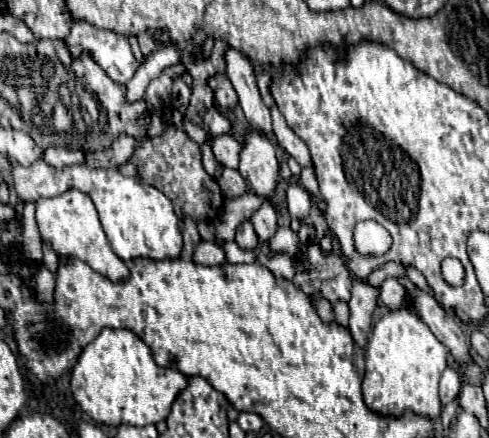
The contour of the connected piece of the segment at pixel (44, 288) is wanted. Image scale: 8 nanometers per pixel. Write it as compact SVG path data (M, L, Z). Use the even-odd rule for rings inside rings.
M43 265L39 273L35 275L37 281L37 301L39 303L53 303L53 291L55 291L55 277L51 271Z

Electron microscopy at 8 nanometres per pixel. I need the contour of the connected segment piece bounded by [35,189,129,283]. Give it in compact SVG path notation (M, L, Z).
M69 189L63 195L55 199L39 199L35 207L35 221L41 233L41 239L51 245L51 249L61 257L61 259L83 259L87 265L93 267L99 275L105 275L109 281L119 283L129 279L129 269L125 261L121 261L113 251L111 245L103 233L103 227L99 223L99 215L91 203L91 199L77 191Z

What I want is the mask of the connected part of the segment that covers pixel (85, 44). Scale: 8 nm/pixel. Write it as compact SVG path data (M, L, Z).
M85 21L73 23L73 29L65 37L65 43L73 57L89 51L93 61L119 85L125 85L139 67L127 37L97 29Z

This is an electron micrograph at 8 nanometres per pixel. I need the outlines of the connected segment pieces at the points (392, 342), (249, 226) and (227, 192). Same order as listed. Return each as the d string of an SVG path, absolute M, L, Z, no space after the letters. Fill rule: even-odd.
M397 309L383 315L371 333L365 353L365 379L363 399L365 405L379 415L401 415L405 409L437 419L441 413L439 403L439 377L447 367L447 347L421 323L409 309Z
M247 219L243 221L239 227L237 227L237 235L235 235L235 243L241 247L241 249L255 249L259 239L257 239L257 233L253 231L253 223Z
M231 167L221 169L221 177L217 179L217 183L219 183L225 199L235 199L235 197L241 197L249 191L245 179L241 179L241 173Z

